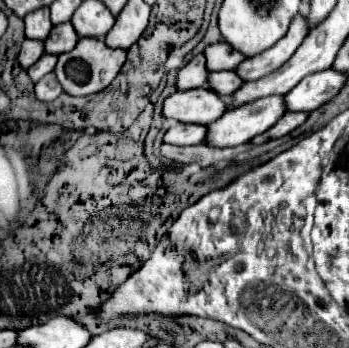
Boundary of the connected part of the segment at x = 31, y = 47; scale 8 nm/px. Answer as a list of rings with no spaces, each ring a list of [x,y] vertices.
[[[25,40],[21,46],[21,52],[17,56],[19,64],[23,70],[27,70],[29,66],[33,66],[39,58],[43,56],[43,42],[39,40]]]

